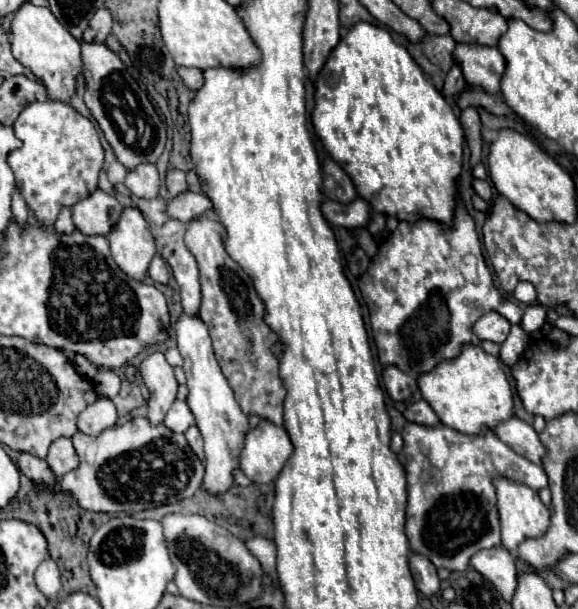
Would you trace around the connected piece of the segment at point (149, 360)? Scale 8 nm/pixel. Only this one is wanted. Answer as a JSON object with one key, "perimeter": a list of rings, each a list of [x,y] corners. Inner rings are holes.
{"perimeter":[[[152,352],[140,364],[140,378],[152,394],[148,400],[148,420],[152,424],[160,424],[176,400],[178,382],[174,378],[174,370],[162,352]]]}

